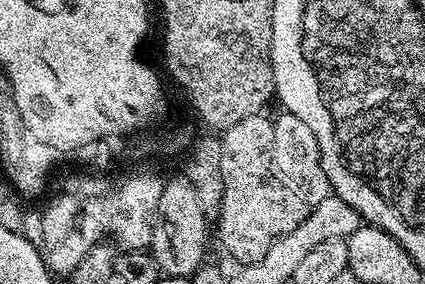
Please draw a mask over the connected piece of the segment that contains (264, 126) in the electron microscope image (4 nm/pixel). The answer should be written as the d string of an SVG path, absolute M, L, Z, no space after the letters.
M265 115L248 117L243 123L235 123L235 127L224 130L221 137L221 170L223 171L223 199L221 209L215 218L215 237L221 240L221 245L237 260L238 266L259 263L267 251L271 251L271 243L287 231L295 231L299 223L303 223L307 206L295 191L291 191L277 178L277 174L271 168L269 148L271 147L271 135L273 134L272 120Z

